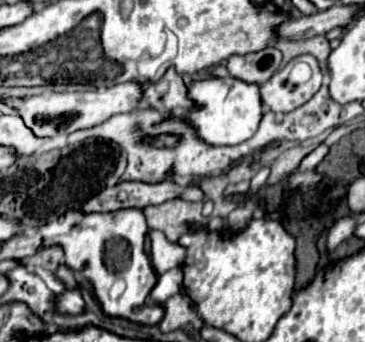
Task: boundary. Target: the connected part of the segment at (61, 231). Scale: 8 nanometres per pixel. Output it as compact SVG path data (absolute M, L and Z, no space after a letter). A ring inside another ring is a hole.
M73 205L71 210L63 215L62 219L50 219L48 223L40 227L40 233L43 234L43 244L39 251L51 247L53 245L60 245L64 249L66 255L66 265L74 271L80 271L94 287L94 295L102 305L102 311L110 317L124 317L128 321L134 323L142 323L142 325L158 325L164 309L162 305L154 305L148 307L144 301L148 297L148 293L152 291L152 287L158 281L158 275L148 259L148 255L144 253L144 239L148 233L148 225L146 225L146 217L142 209L120 209L114 213L82 213L79 211L81 205ZM120 277L124 281L124 293L120 295Z

